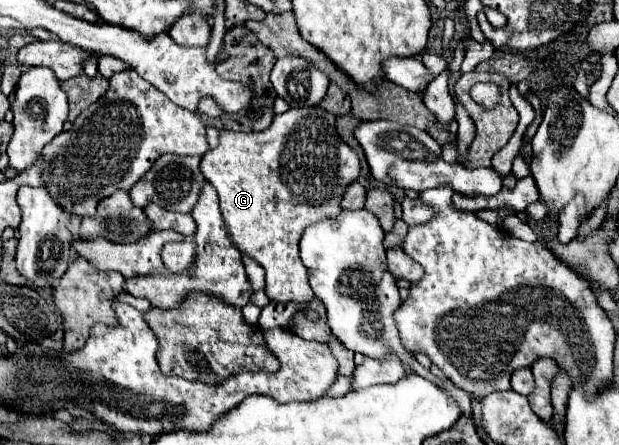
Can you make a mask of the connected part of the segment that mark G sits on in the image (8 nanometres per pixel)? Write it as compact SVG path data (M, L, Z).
M289 109L273 117L273 123L261 133L235 133L221 131L217 149L205 153L201 159L203 177L217 189L221 199L221 213L227 223L229 235L241 253L247 253L267 273L265 293L271 301L307 303L313 299L309 275L303 273L299 259L299 239L303 231L323 219L337 217L345 189L359 177L359 159L335 131L335 117L321 113L321 109Z

